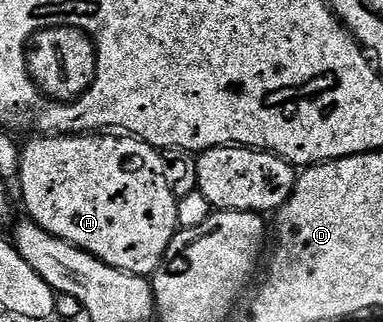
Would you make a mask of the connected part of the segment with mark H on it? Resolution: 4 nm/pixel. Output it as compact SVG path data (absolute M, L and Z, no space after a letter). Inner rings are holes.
M84 134L82 136L34 137L21 148L17 187L23 191L26 215L49 234L85 250L109 266L132 276L150 277L163 263L167 247L179 231L179 201L165 182L160 149L152 148L134 134Z

